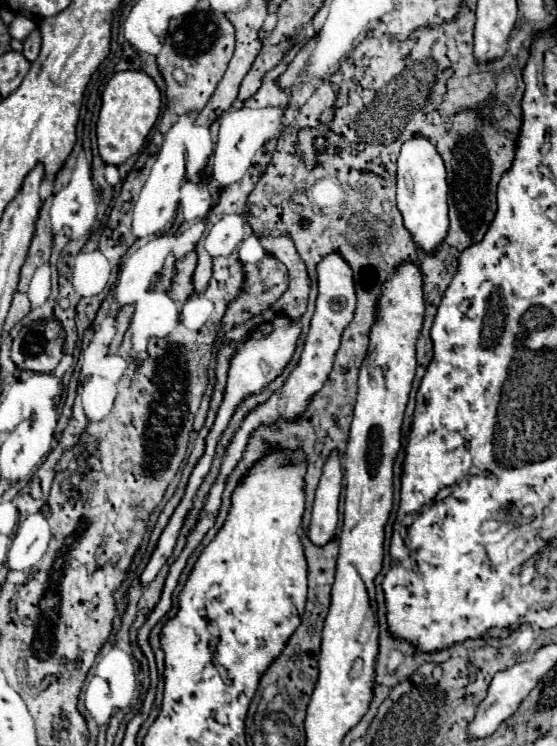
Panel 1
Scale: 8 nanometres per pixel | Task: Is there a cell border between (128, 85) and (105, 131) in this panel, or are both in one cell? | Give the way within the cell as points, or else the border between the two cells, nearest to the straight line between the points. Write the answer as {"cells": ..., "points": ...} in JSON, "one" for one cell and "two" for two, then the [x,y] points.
{"cells":"one","points":[[126,107]]}

